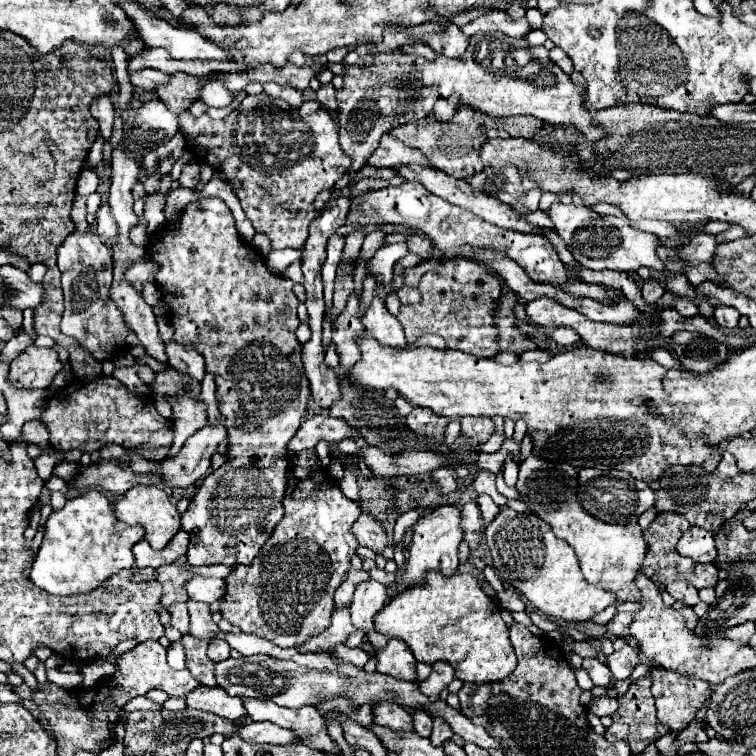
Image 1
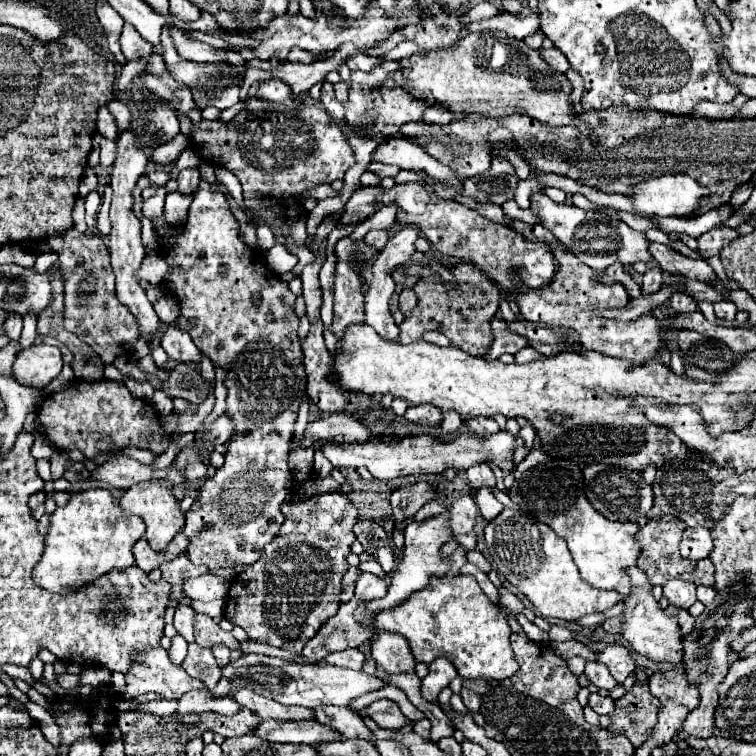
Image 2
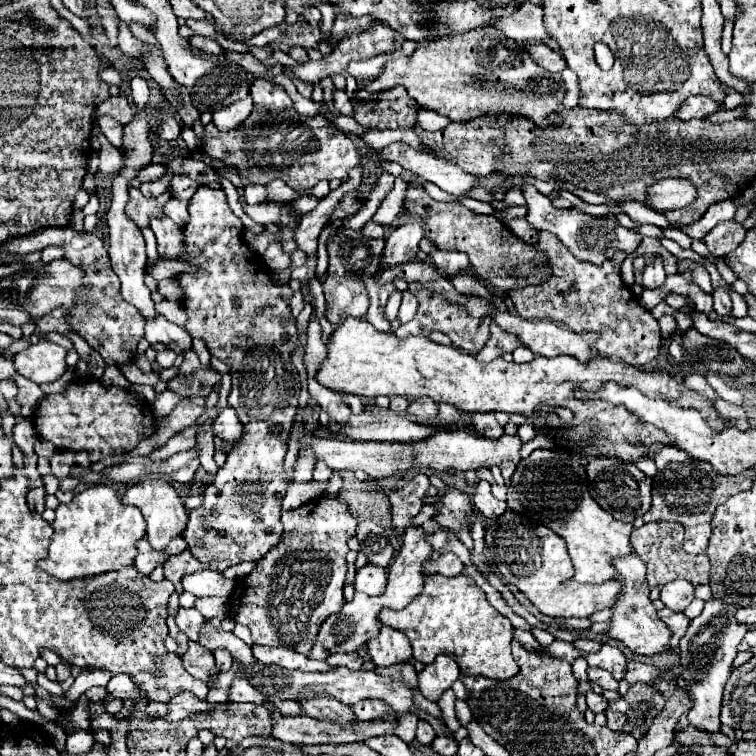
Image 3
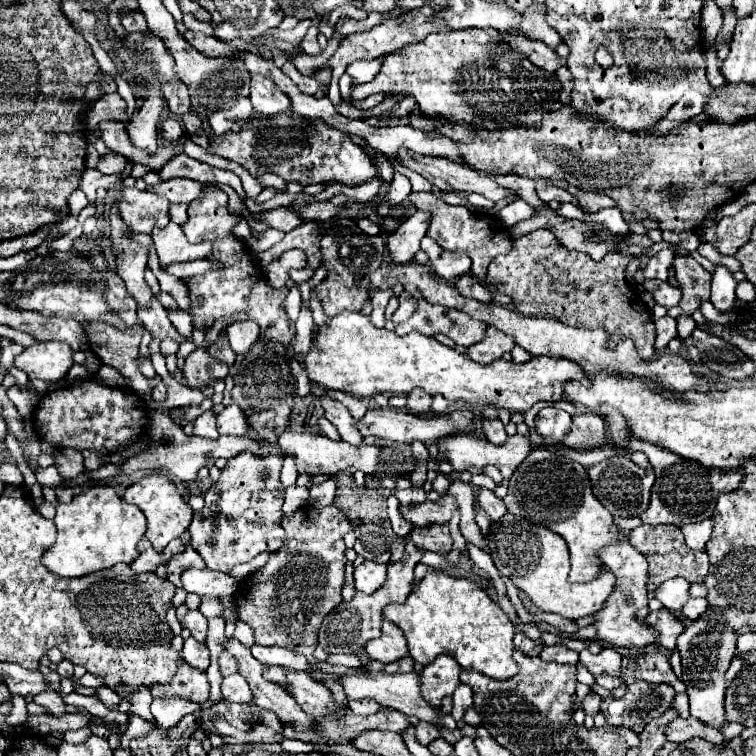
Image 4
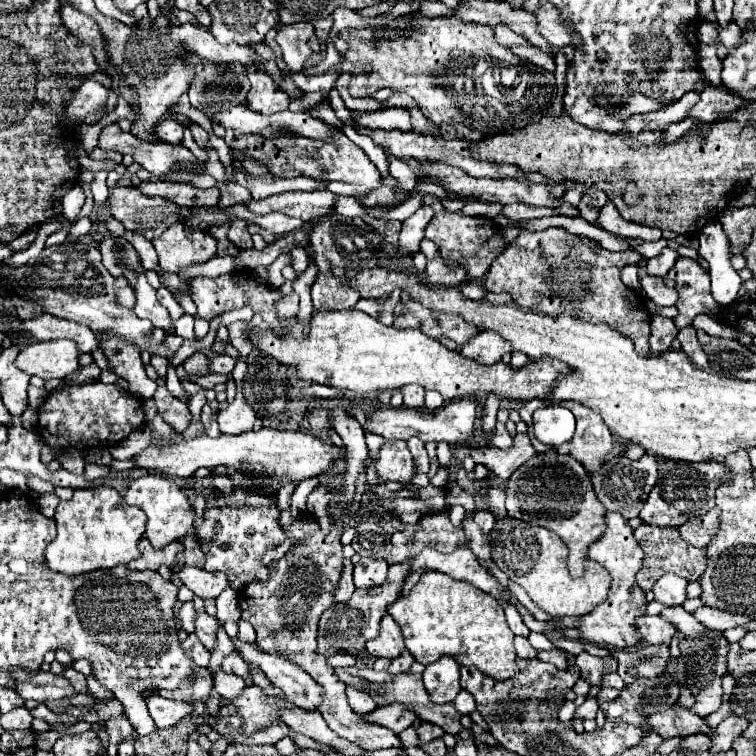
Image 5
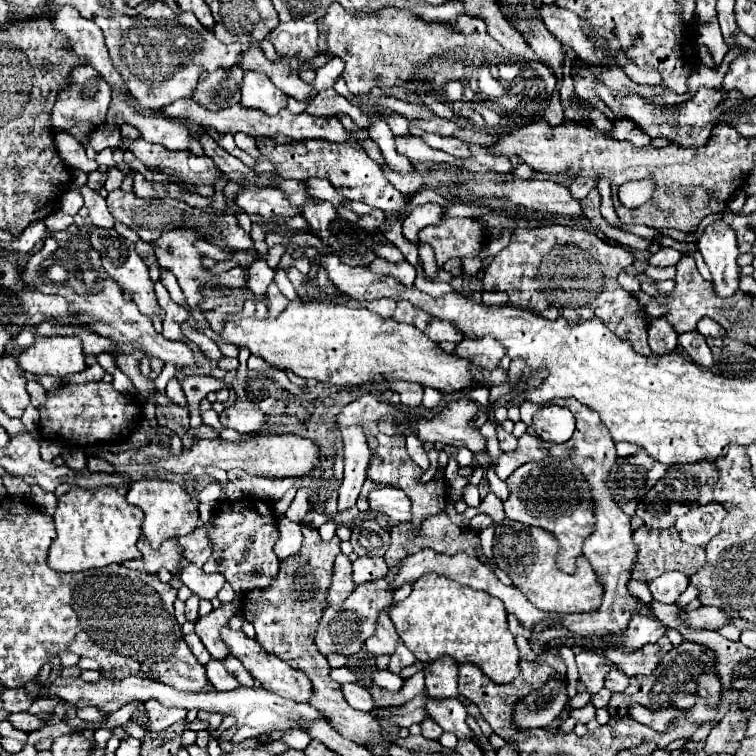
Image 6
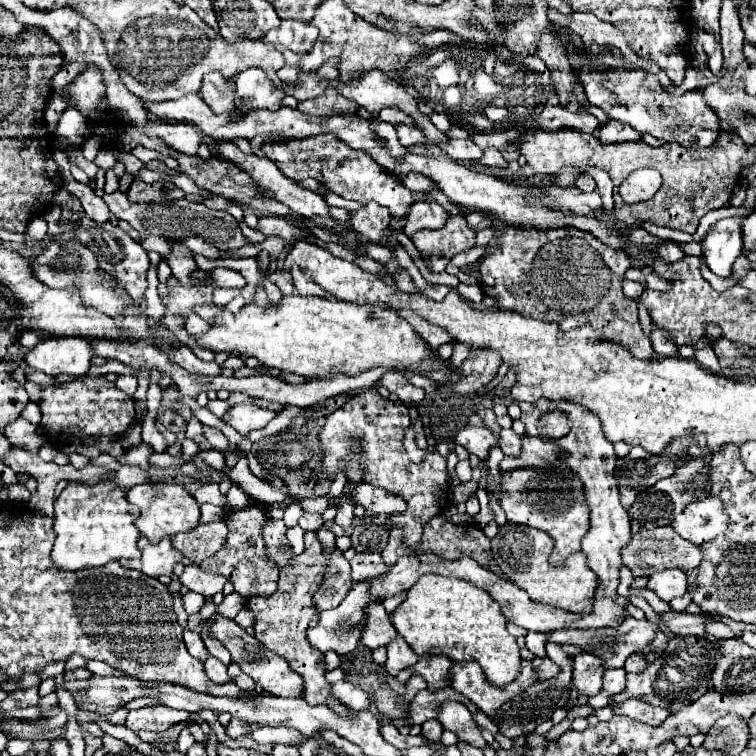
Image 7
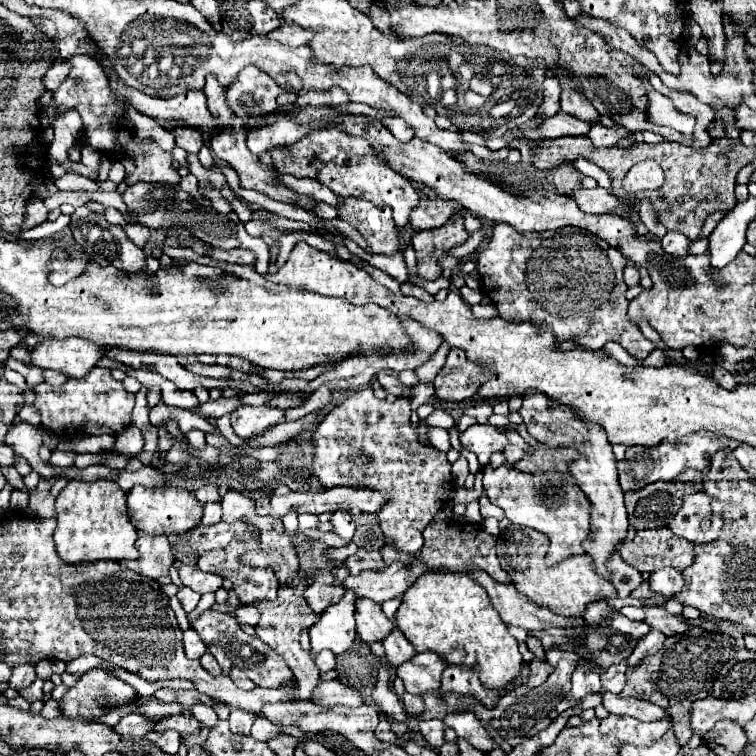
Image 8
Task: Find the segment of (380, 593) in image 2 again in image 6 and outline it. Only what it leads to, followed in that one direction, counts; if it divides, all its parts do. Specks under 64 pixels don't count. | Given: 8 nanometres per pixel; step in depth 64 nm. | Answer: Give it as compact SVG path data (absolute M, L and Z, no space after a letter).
M358 556L352 562L354 568L354 584L372 582L378 578L384 578L388 574L388 566L384 558L370 558L370 556Z

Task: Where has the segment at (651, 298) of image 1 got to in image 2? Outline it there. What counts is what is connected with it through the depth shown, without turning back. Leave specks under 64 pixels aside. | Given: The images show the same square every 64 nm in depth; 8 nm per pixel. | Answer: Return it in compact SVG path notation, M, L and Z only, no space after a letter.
M656 266L652 270L648 270L644 276L642 276L642 294L648 296L648 294L654 294L658 292L662 286L662 270Z

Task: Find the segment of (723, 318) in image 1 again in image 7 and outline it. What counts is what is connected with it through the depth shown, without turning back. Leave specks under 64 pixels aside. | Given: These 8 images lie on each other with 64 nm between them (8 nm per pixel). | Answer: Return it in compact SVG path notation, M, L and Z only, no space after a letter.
M742 218L718 220L702 238L702 256L708 268L720 276L732 276L732 264L742 254Z

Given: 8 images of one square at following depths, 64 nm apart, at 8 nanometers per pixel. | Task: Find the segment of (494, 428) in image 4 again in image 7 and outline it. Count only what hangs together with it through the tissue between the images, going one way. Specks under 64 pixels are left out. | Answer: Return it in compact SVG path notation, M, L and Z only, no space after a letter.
M500 430L500 448L506 456L518 456L520 446L522 446L522 442L512 430Z

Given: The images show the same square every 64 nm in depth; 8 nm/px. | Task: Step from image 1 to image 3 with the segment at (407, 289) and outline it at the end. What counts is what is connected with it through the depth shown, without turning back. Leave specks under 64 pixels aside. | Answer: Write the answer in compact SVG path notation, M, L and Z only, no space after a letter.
M402 292L402 304L400 304L400 314L398 314L398 320L400 322L408 322L414 314L416 314L416 308L418 308L418 300L412 292Z

